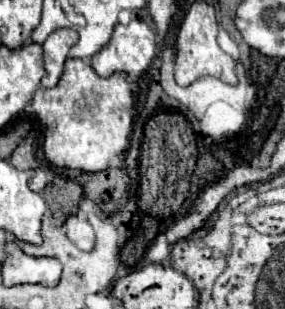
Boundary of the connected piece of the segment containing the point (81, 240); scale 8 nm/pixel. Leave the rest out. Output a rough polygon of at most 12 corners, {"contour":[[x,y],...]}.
{"contour":[[69,216],[67,238],[79,250],[93,250],[95,232],[87,220]]}

